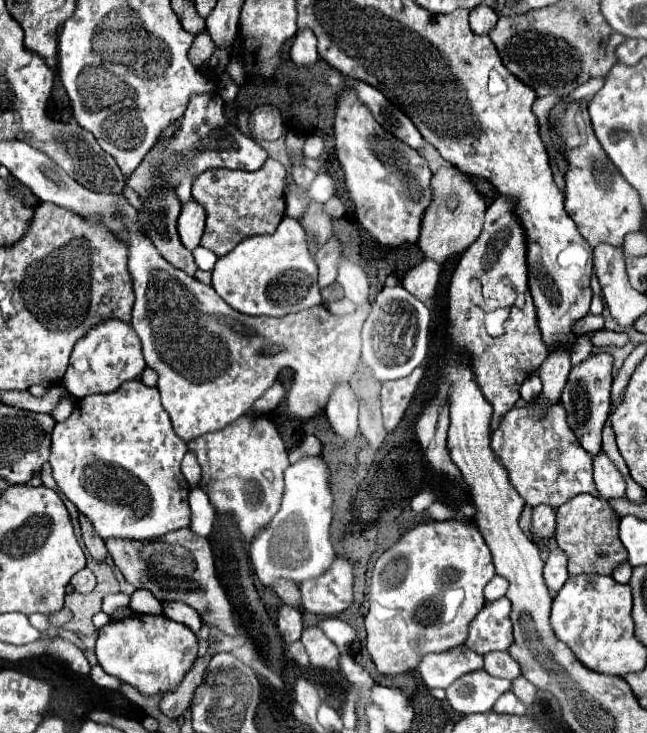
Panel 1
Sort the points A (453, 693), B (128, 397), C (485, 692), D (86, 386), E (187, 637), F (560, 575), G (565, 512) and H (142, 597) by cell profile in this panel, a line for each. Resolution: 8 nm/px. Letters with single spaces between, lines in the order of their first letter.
A C
B
D
E
F
G
H

